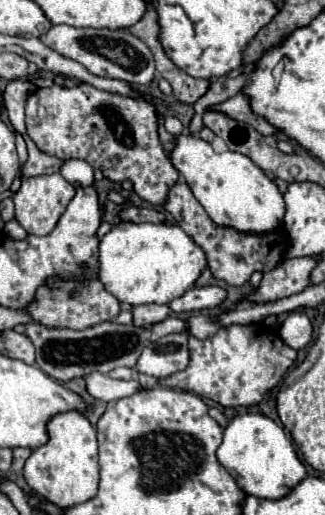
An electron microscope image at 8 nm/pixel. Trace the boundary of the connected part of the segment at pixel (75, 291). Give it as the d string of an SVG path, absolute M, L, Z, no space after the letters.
M94 275L92 279L78 283L78 281L60 281L48 279L46 287L38 289L36 301L28 307L28 313L34 317L36 323L46 327L66 327L66 329L86 329L102 321L114 321L120 313L120 303L114 295L110 295L100 279Z

